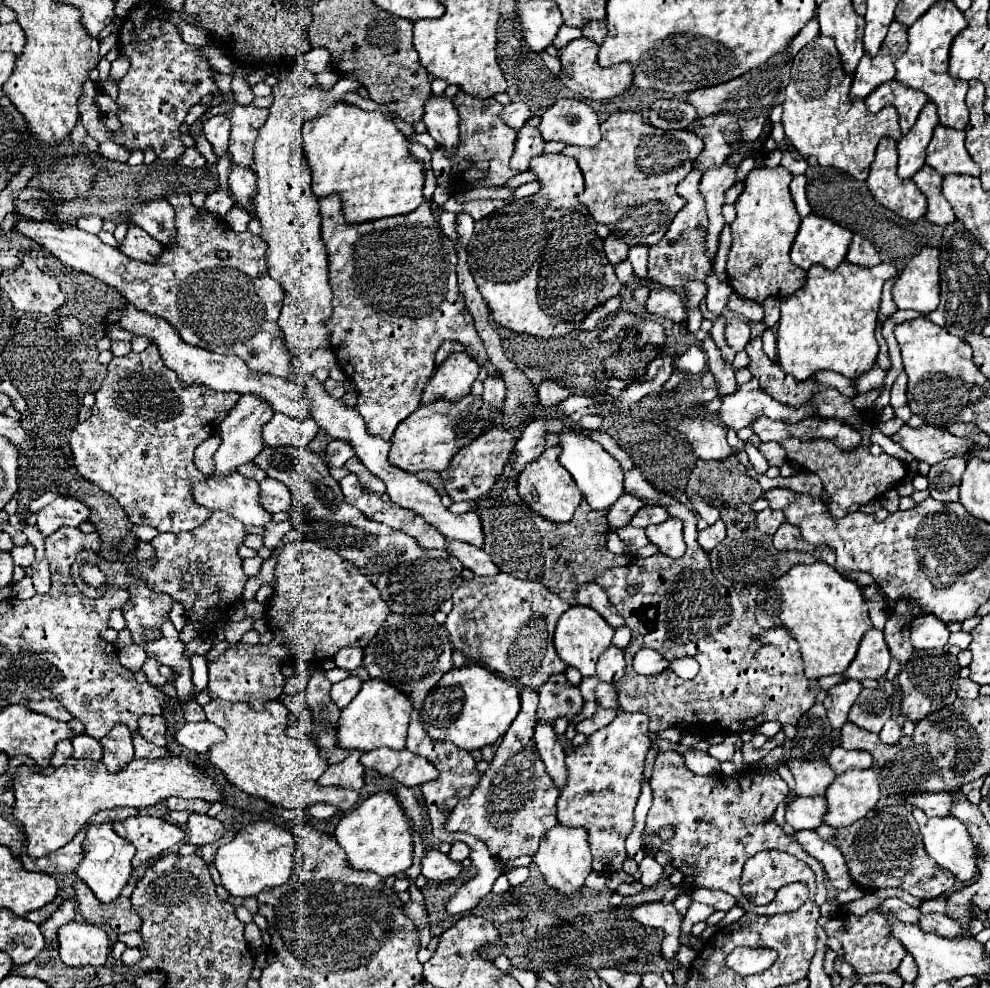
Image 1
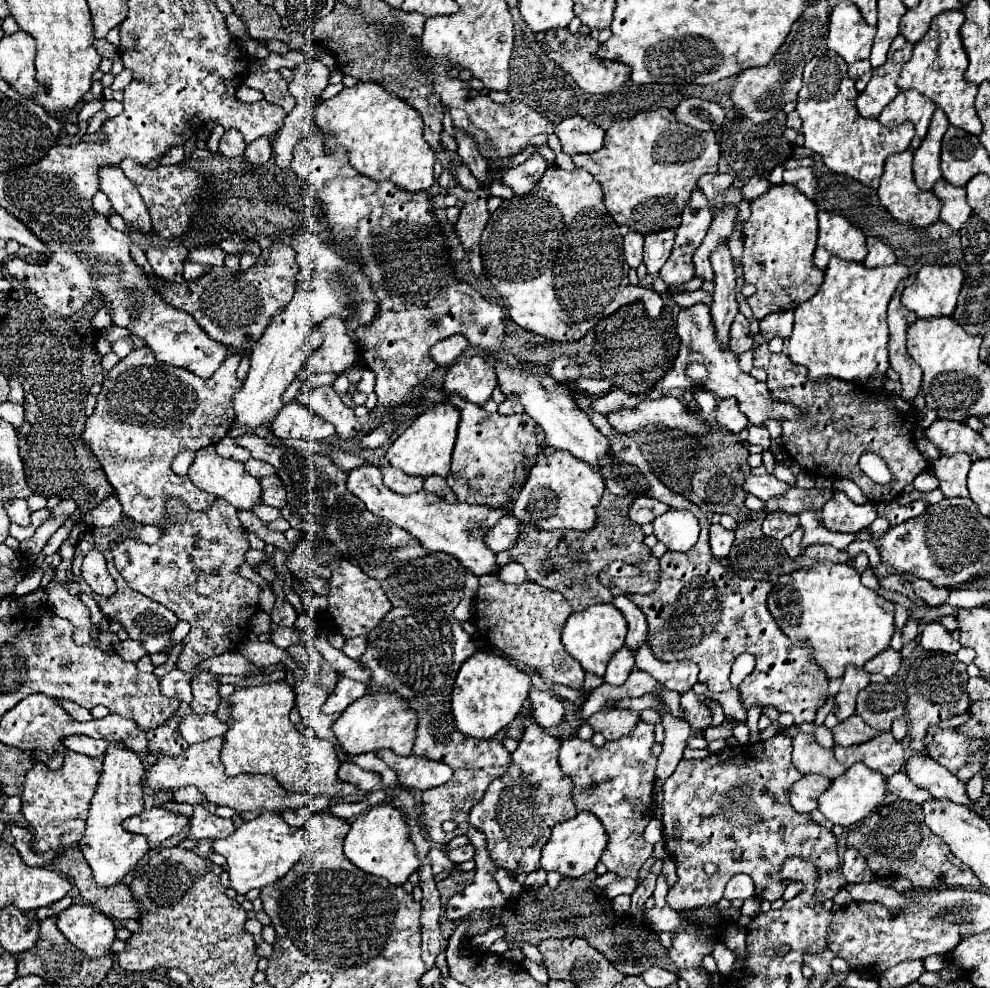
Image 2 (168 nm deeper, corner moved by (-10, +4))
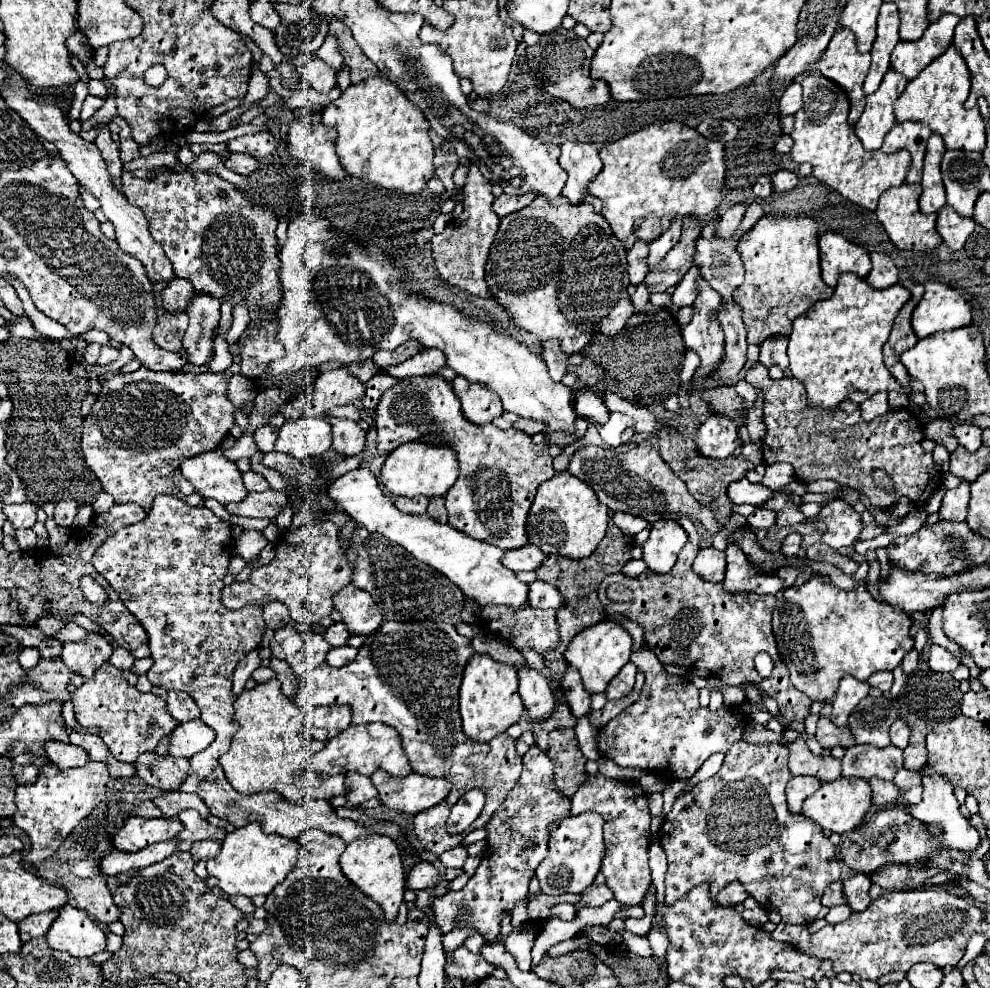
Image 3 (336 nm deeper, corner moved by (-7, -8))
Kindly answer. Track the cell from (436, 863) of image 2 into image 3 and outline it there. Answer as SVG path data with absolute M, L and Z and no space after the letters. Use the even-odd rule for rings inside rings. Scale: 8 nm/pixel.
M418 861L410 873L406 875L406 889L410 891L420 891L420 889L430 889L438 881L438 871L432 863L428 861Z

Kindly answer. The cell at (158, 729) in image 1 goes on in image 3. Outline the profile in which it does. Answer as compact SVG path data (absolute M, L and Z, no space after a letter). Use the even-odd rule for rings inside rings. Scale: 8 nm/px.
M144 753L134 763L136 775L148 785L164 791L174 791L184 783L190 773L190 763L184 757L158 757L156 753Z

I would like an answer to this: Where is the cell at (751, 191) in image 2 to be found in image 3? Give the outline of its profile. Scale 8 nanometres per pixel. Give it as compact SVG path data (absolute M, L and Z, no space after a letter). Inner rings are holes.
M760 177L760 179L756 181L756 185L754 185L754 195L756 195L756 197L766 199L770 193L772 193L772 183L770 183L770 177Z

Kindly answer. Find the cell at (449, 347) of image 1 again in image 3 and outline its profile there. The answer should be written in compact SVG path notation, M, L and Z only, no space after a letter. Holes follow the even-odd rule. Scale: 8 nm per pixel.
M424 349L422 353L416 353L414 357L390 365L386 369L386 373L390 373L392 377L410 377L410 375L432 375L438 373L438 369L442 369L446 365L446 357L440 349Z

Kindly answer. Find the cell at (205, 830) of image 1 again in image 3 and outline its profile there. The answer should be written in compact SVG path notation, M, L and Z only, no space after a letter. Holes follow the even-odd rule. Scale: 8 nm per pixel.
M194 809L180 811L178 819L184 825L184 829L180 831L180 835L176 835L178 841L202 841L202 839L224 839L226 837L226 833L224 833L222 827L210 825Z

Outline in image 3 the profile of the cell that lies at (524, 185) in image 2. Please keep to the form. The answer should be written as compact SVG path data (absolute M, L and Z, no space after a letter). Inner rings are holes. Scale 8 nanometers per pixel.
M504 193L504 195L500 195L500 197L494 201L492 211L494 211L498 217L506 217L506 215L510 215L510 213L516 213L516 211L528 207L532 199L534 199L532 193L526 193L524 197L510 197L510 195Z

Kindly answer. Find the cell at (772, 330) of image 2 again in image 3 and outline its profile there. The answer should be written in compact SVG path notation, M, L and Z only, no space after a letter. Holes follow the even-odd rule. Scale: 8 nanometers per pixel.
M776 335L776 337L766 339L766 341L760 345L760 363L766 365L766 367L776 365L776 367L780 367L780 369L786 369L786 367L788 367L786 345L788 345L788 339L782 337L782 335Z

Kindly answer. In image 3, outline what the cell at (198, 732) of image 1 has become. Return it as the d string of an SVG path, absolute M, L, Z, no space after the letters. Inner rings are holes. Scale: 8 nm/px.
M200 719L180 723L172 735L170 735L170 747L168 753L172 757L192 757L194 753L206 749L214 741L214 731L204 725Z

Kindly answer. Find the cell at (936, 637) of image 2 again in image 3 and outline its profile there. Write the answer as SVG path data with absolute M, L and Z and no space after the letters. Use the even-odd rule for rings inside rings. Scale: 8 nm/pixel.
M932 645L930 653L928 653L928 665L930 665L932 671L954 671L960 663L946 649L942 649L938 645Z

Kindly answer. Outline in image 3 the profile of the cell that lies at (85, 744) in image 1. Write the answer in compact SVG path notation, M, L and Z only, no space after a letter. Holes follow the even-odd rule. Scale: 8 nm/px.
M48 741L48 745L44 745L46 749L46 757L52 765L56 765L58 769L70 769L70 767L82 767L90 761L88 753L82 747L76 747L72 743L58 743L58 741Z

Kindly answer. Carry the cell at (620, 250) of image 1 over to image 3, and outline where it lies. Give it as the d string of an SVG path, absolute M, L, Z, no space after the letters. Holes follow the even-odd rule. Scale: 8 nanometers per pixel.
M636 241L628 251L628 277L632 285L640 285L648 273L648 243Z

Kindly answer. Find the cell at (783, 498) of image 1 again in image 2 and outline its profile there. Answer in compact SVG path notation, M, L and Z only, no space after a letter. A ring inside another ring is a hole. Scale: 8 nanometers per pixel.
M749 475L745 479L743 487L751 495L755 495L755 497L759 497L763 501L769 501L771 497L783 497L783 493L787 493L787 489L791 485L775 479L773 475Z

